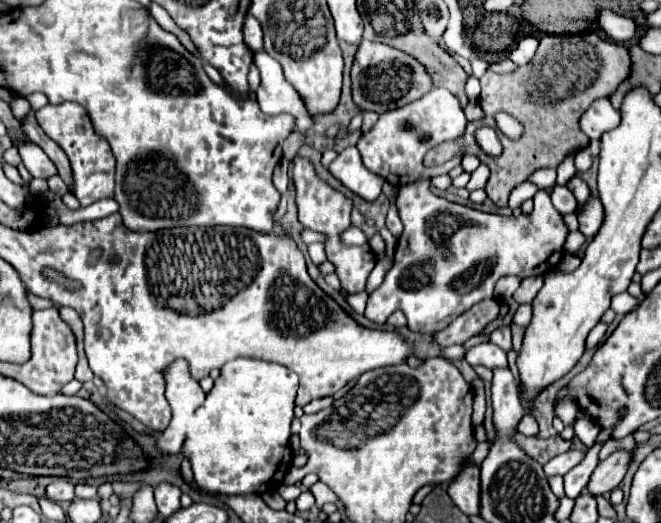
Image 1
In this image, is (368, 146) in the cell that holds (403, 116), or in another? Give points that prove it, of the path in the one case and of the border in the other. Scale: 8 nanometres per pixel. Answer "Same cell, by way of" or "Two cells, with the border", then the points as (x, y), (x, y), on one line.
Same cell, by way of (389, 133)

